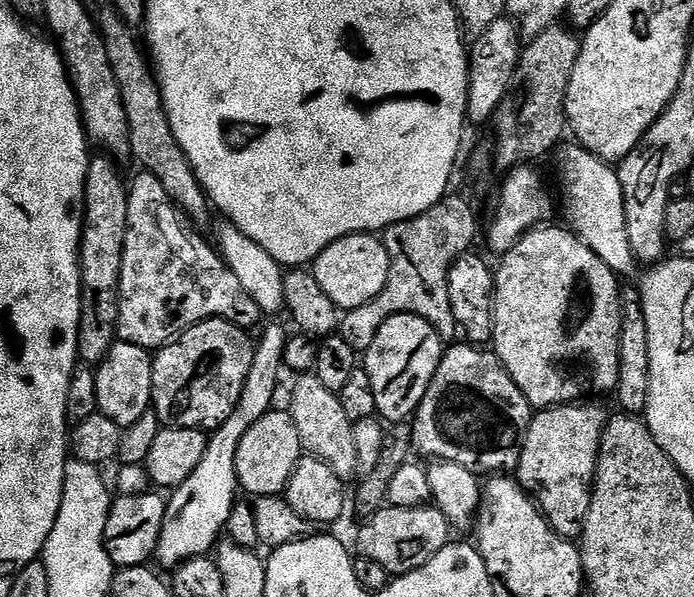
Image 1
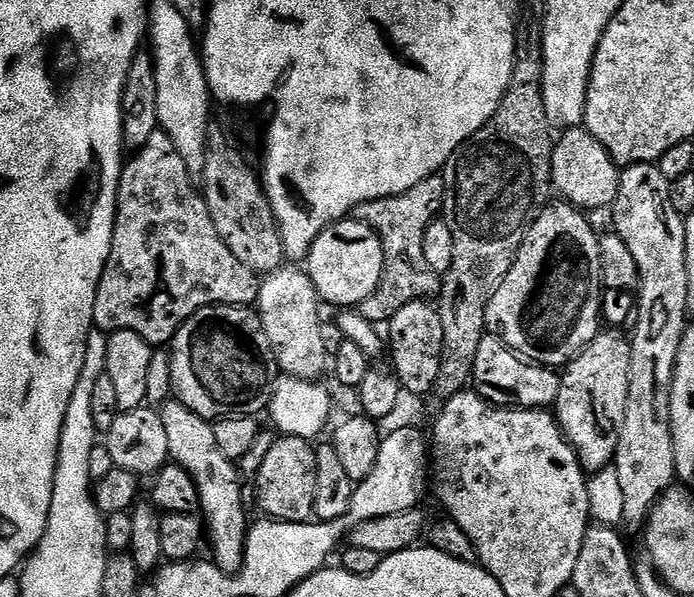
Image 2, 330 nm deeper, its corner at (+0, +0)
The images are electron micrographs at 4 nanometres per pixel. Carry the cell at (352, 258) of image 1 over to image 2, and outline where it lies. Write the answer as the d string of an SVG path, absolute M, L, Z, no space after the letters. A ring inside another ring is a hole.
M345 218L336 224L330 225L312 243L312 248L308 252L306 261L306 271L312 280L312 285L316 288L317 297L325 305L337 304L337 309L352 310L359 306L363 300L370 298L382 278L384 269L384 255L382 254L382 242L378 234L369 224L355 218Z

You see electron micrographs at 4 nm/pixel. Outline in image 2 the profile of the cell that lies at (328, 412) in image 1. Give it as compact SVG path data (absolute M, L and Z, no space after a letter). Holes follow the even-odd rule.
M285 266L267 273L260 281L255 307L275 367L283 375L299 380L315 381L320 378L329 367L330 354L322 347L322 337L318 331L322 323L322 316L319 316L322 304L307 271L300 266Z

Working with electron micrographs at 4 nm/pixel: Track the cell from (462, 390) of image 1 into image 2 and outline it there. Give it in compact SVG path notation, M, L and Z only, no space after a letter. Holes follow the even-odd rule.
M485 334L482 342L478 342L478 352L474 354L470 388L481 399L497 404L499 408L548 410L555 405L558 398L560 377L561 373L557 369L533 364L518 355L510 346L503 344L498 337Z

